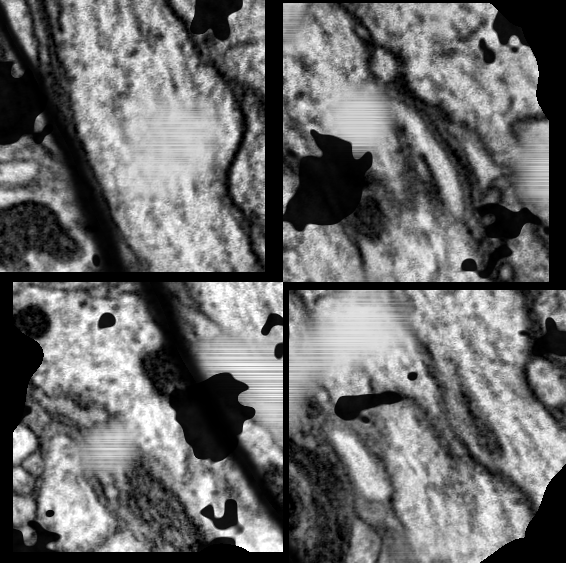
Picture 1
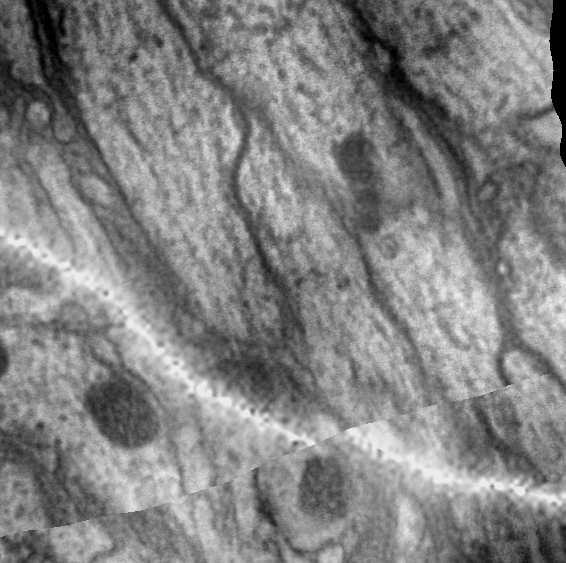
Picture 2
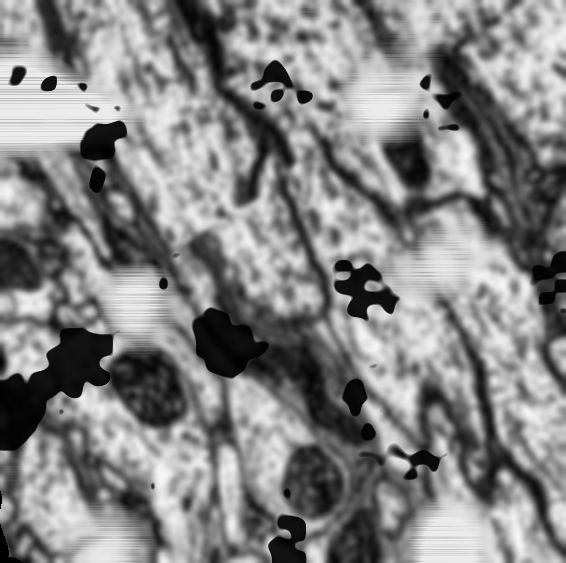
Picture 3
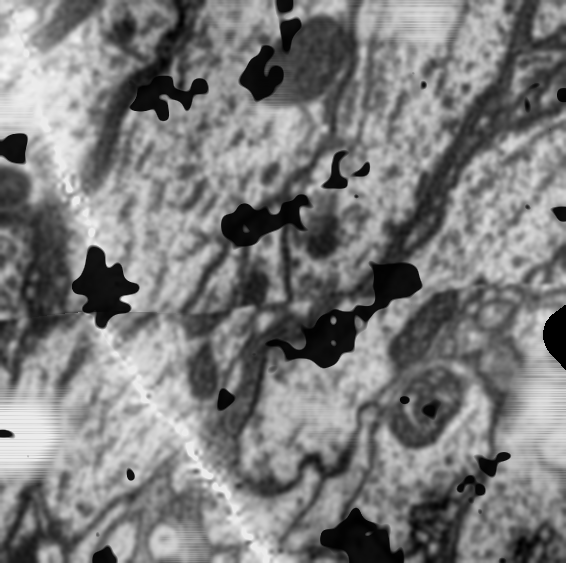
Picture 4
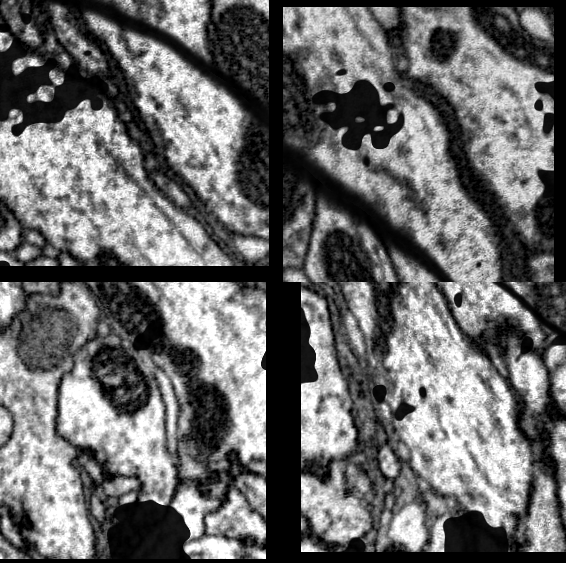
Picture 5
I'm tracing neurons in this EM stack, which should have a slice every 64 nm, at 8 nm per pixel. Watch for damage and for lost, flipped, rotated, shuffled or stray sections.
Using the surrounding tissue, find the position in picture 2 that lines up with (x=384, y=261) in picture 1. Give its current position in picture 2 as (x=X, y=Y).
(x=384, y=254)

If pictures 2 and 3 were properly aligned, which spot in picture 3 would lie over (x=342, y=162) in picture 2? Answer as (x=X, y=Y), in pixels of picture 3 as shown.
(x=387, y=147)

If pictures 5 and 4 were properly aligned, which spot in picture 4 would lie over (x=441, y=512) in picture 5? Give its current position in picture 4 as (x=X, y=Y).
(x=126, y=523)

